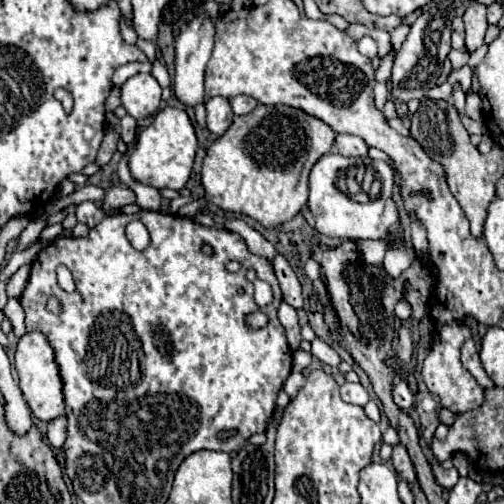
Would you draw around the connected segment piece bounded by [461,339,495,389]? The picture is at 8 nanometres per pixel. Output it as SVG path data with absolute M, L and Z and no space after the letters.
M467 339L467 341L461 345L461 363L463 363L463 367L477 379L477 383L479 383L483 389L493 389L493 387L495 387L495 383L489 379L489 375L487 375L485 369L481 367L479 353L477 353L477 347L475 347L473 339Z

